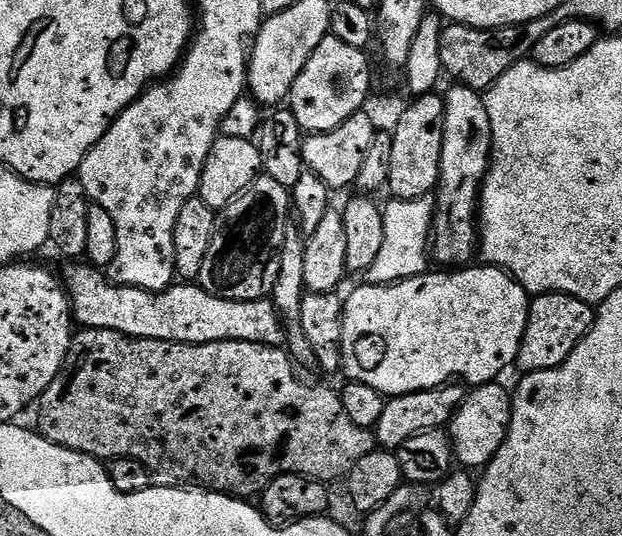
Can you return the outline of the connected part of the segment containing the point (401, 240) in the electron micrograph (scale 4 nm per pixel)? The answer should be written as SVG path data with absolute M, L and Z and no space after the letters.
M430 197L419 198L416 202L400 202L398 200L388 201L388 206L384 205L382 207L383 219L385 220L385 244L381 244L381 252L377 255L377 260L373 262L370 269L367 270L365 275L366 281L372 286L381 286L384 284L390 284L392 282L401 282L404 278L416 278L418 274L428 273L429 266L429 239L433 234L433 202Z

